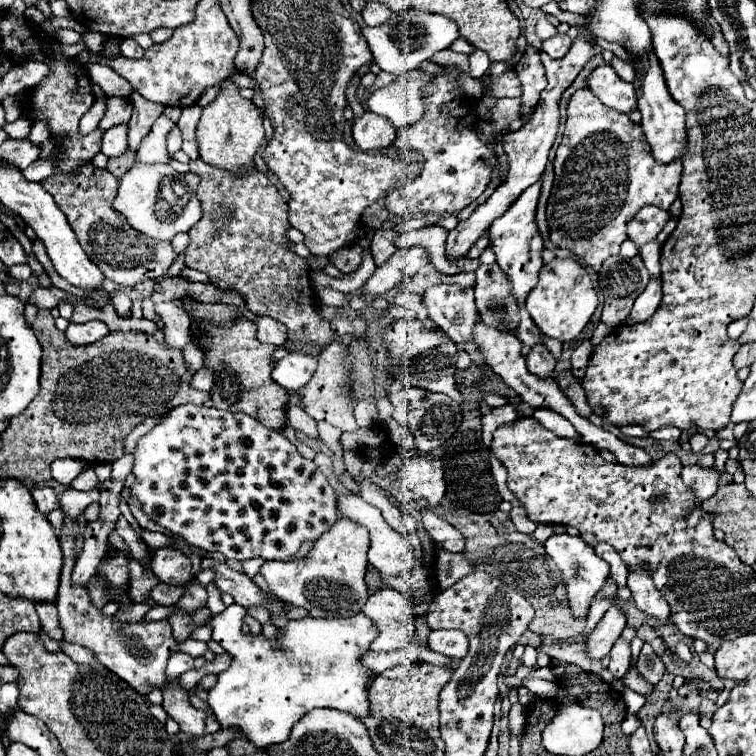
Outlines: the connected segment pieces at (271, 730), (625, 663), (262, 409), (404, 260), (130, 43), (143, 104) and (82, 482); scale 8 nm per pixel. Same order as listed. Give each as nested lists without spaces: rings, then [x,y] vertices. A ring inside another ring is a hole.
[[[237,604],[225,608],[223,614],[213,616],[209,622],[213,626],[213,640],[223,646],[223,650],[233,658],[233,664],[217,676],[215,686],[209,690],[207,704],[215,712],[217,720],[225,728],[239,728],[243,736],[259,750],[271,744],[281,744],[289,738],[293,724],[301,716],[315,708],[335,708],[349,712],[357,718],[369,716],[369,698],[367,690],[373,680],[373,672],[363,666],[361,658],[369,650],[371,642],[379,636],[379,628],[369,622],[369,618],[359,612],[351,618],[301,618],[289,620],[285,628],[279,628],[275,638],[265,638],[263,634],[243,634],[239,628],[239,616],[245,616],[245,610]]]
[[[617,638],[617,642],[613,644],[609,652],[609,658],[611,658],[609,672],[615,678],[623,678],[623,674],[631,668],[631,644],[623,638]]]
[[[245,318],[235,320],[233,326],[227,328],[217,328],[215,324],[209,324],[205,320],[195,320],[193,338],[205,352],[205,366],[213,368],[217,374],[211,390],[213,406],[217,410],[243,412],[247,416],[253,416],[267,428],[281,432],[287,426],[285,410],[293,394],[271,380],[273,370],[271,354],[275,352],[275,348],[269,344],[261,344],[255,338],[255,330],[257,330],[255,324]]]
[[[409,246],[403,250],[395,250],[395,254],[375,270],[375,274],[363,286],[363,290],[367,294],[381,296],[387,290],[399,286],[405,276],[413,276],[421,266],[429,262],[431,258],[427,250],[421,246]]]
[[[131,38],[123,40],[121,46],[119,46],[119,50],[121,50],[121,54],[125,58],[141,58],[143,56],[143,48],[135,40],[131,40]]]
[[[133,92],[131,102],[133,102],[133,116],[129,120],[129,148],[137,152],[141,140],[149,134],[153,122],[163,114],[165,106],[149,102],[141,98],[137,92]]]
[[[85,470],[85,474],[81,478],[75,478],[75,482],[71,482],[71,486],[75,490],[91,490],[97,484],[99,484],[99,480],[97,480],[97,476],[95,476],[93,470]]]

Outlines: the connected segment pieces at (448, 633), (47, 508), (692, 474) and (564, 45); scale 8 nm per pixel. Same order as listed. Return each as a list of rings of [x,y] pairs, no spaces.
[[[431,630],[427,642],[433,652],[455,660],[461,660],[469,648],[469,640],[461,630]]]
[[[37,486],[37,488],[33,488],[31,496],[33,496],[33,502],[35,502],[35,508],[37,508],[41,514],[49,514],[51,510],[57,510],[57,508],[59,508],[57,494],[55,494],[51,488],[47,488],[47,486],[43,486],[43,488]]]
[[[685,466],[681,472],[681,480],[695,494],[695,498],[693,498],[695,506],[699,506],[703,500],[711,498],[711,494],[717,490],[717,478],[719,478],[719,472],[713,468]]]
[[[557,34],[557,36],[549,38],[549,40],[545,40],[543,46],[541,46],[541,50],[547,52],[555,60],[563,58],[569,52],[569,48],[571,48],[571,38],[567,34]]]

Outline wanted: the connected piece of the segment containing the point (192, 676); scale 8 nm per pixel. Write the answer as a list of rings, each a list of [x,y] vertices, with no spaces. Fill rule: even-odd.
[[[193,668],[193,670],[185,672],[185,674],[181,674],[179,680],[181,680],[181,684],[183,684],[187,690],[193,690],[193,688],[201,682],[201,668],[199,668],[199,670]]]

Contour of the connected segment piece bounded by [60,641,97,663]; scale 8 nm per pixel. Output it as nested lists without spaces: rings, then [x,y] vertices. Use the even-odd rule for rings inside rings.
[[[61,641],[60,651],[68,655],[77,663],[90,663],[97,661],[97,658],[92,652],[77,644],[72,644],[66,641]]]

